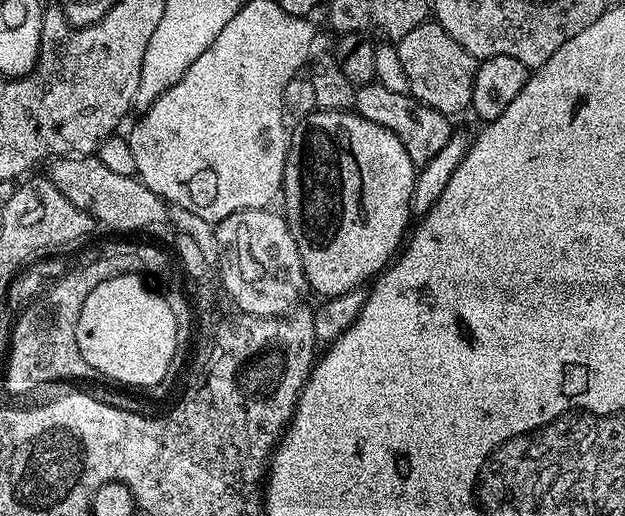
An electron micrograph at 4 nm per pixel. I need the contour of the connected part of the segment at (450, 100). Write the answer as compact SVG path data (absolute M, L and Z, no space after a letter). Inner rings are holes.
M425 22L414 26L414 30L398 41L395 49L402 62L402 70L406 70L410 93L417 100L449 118L456 118L459 112L467 113L471 109L477 57L458 46L441 24Z

